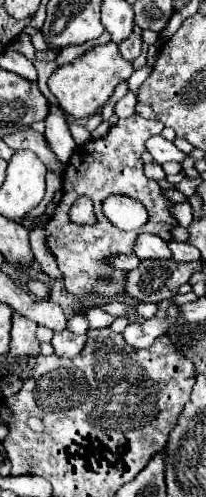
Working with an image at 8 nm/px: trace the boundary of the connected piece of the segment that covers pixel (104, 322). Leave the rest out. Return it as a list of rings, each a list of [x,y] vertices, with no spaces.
[[[94,305],[94,307],[88,307],[84,311],[76,311],[78,315],[84,315],[88,319],[88,325],[90,329],[98,329],[98,327],[110,327],[114,317],[108,315],[100,305]]]

